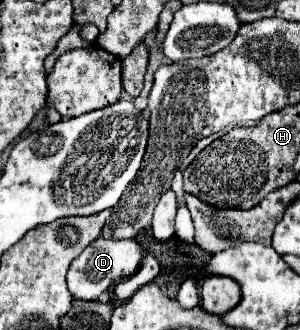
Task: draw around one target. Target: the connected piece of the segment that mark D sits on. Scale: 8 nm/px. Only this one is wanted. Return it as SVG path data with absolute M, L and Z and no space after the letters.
M96 238L70 264L68 290L78 300L98 300L98 296L102 292L106 292L112 284L116 284L118 280L136 272L136 268L140 266L140 260L142 260L142 248L134 240L114 242L114 240L106 240L106 238Z

